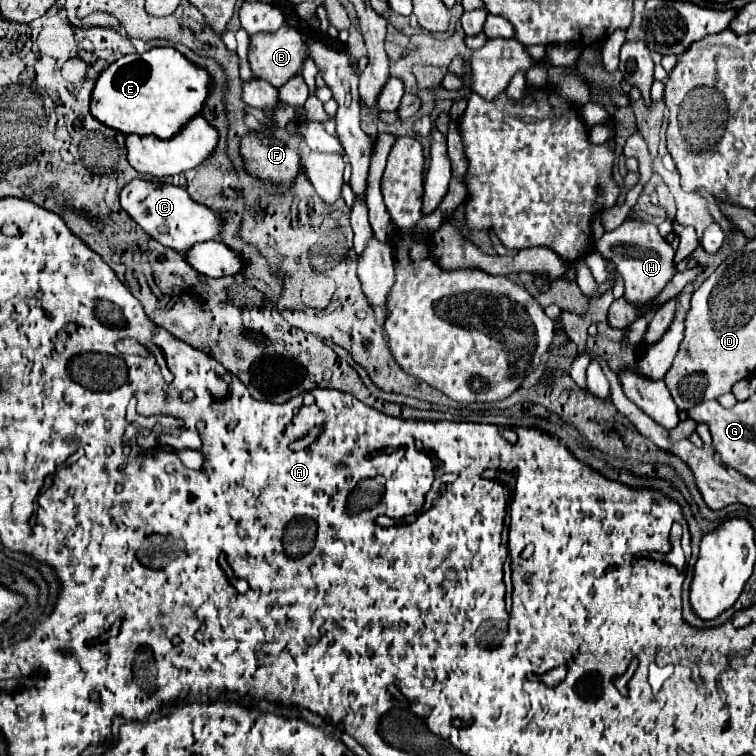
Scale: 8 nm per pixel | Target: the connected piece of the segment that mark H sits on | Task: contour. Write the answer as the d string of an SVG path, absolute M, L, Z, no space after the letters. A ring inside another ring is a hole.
M627 222L627 226L619 226L613 232L605 232L605 236L595 242L595 248L605 260L615 262L617 272L625 280L625 298L631 304L649 304L673 278L675 250L651 222Z

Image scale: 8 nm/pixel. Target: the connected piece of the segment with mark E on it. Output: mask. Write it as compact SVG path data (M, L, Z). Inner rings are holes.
M171 46L163 48L151 48L145 54L127 54L121 56L117 62L109 64L91 94L91 114L99 118L99 122L121 130L123 134L143 134L143 136L157 136L157 138L171 138L183 126L199 116L205 108L205 102L211 94L211 76L205 68L197 66L195 62L189 62L179 50Z

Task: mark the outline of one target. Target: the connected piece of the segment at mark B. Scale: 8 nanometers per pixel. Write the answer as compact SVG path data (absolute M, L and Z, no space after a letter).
M283 26L271 34L253 34L251 36L251 46L249 46L251 70L257 78L271 82L275 88L281 88L287 80L291 80L295 74L299 74L303 70L305 58L309 58L307 36L293 26Z

